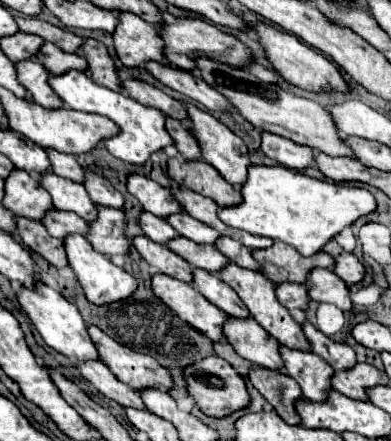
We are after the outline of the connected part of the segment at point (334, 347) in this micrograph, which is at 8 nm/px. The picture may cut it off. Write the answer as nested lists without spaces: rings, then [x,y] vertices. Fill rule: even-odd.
[[[308,321],[302,325],[302,329],[312,345],[312,351],[316,355],[320,355],[326,363],[330,363],[336,371],[346,371],[356,365],[356,353],[352,347],[348,347],[346,343],[332,341],[330,337],[326,337],[322,331],[318,331]]]

